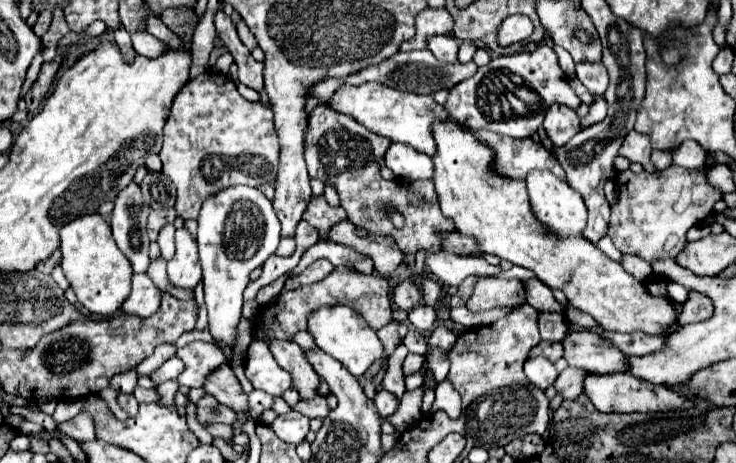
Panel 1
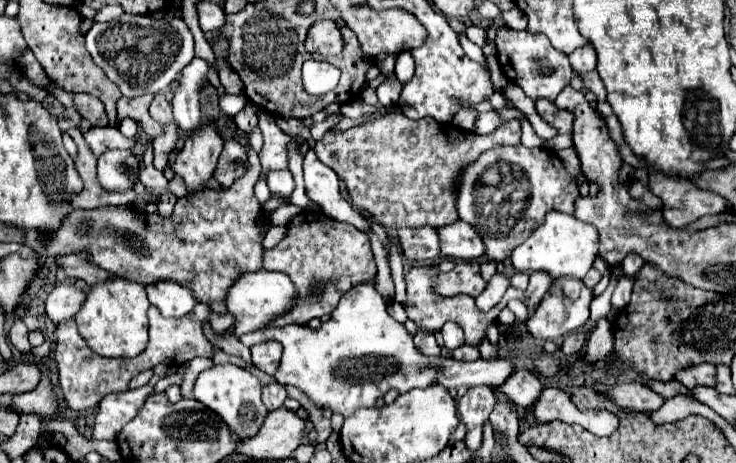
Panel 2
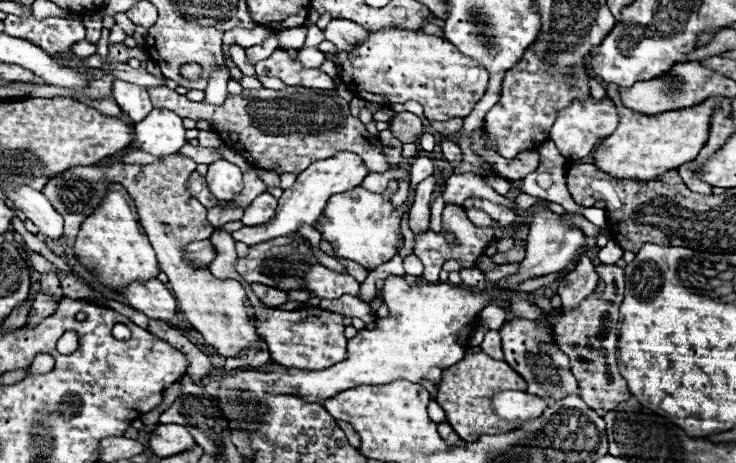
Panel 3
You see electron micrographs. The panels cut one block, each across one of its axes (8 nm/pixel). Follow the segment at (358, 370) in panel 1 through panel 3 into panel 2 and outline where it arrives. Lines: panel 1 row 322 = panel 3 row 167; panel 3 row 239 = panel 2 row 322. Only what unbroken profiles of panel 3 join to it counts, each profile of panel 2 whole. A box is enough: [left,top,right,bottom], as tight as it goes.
[226,268,298,337]

